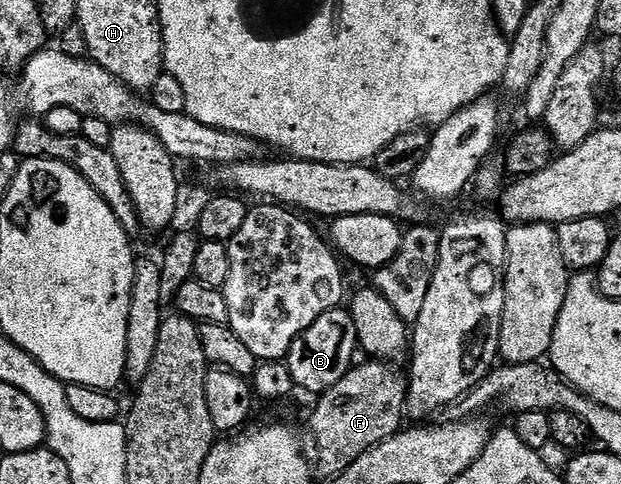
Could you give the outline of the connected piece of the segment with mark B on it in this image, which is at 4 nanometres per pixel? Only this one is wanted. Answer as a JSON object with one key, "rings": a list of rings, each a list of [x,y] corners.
{"rings":[[[335,309],[324,313],[290,346],[288,362],[292,369],[295,388],[317,397],[336,381],[343,379],[355,366],[354,354],[359,354],[358,329],[349,310]]]}

